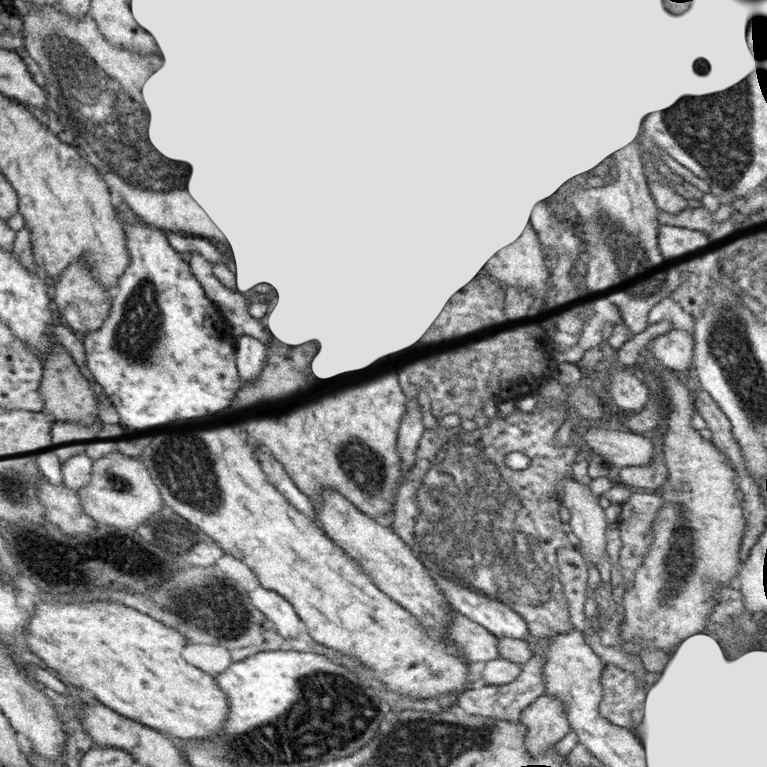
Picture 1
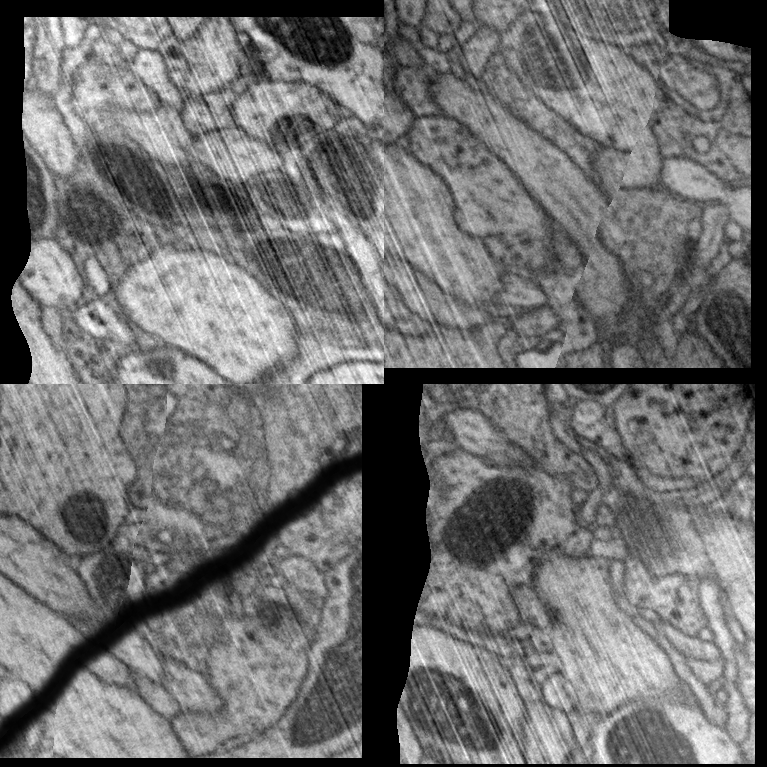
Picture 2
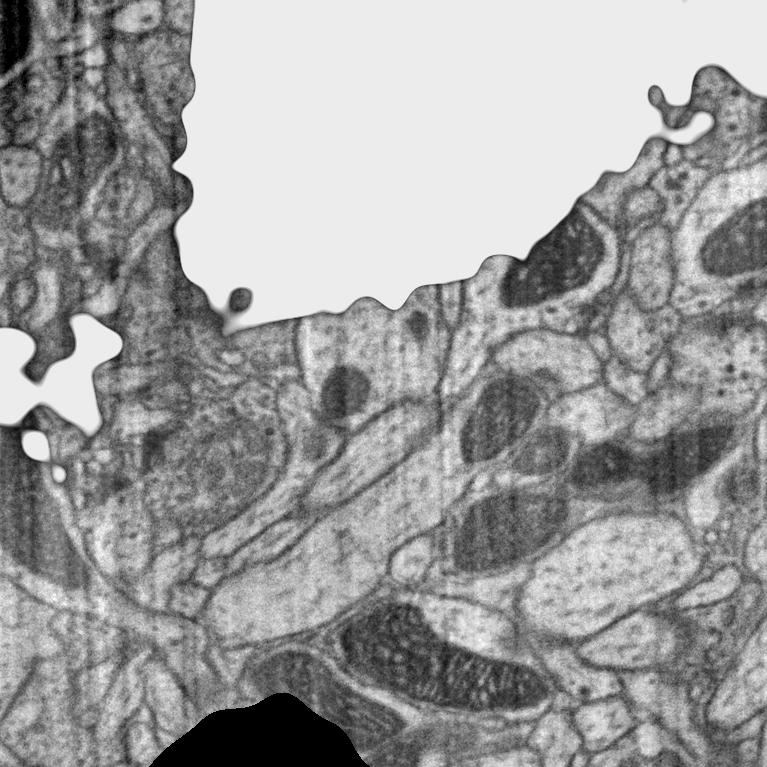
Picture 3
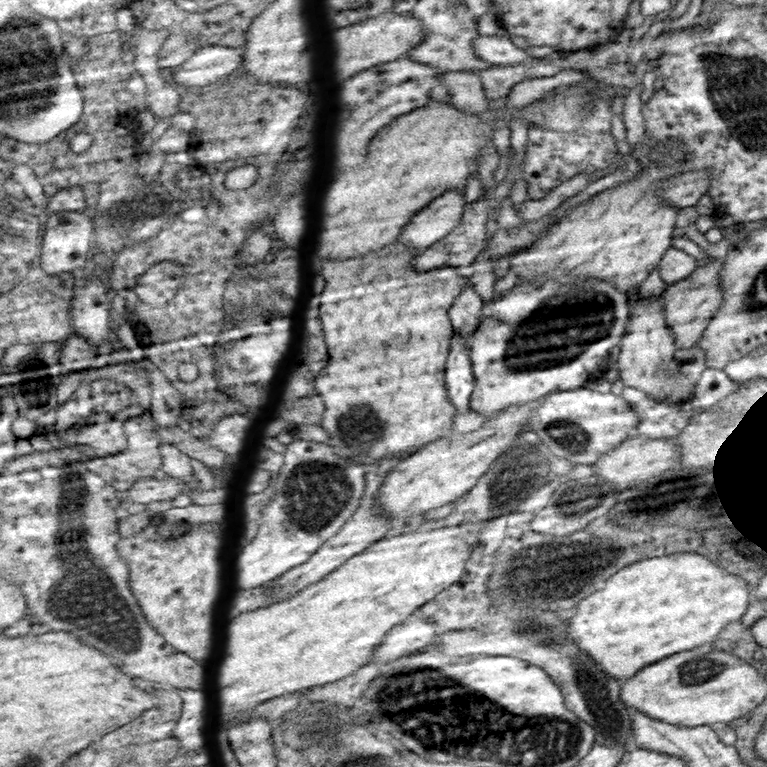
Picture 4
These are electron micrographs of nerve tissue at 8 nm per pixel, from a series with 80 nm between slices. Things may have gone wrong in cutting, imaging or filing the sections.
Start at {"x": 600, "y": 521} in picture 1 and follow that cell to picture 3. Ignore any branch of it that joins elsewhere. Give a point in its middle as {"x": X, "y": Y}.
{"x": 130, "y": 417}

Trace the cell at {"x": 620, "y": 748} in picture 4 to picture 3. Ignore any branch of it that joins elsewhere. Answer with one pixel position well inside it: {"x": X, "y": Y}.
{"x": 556, "y": 738}

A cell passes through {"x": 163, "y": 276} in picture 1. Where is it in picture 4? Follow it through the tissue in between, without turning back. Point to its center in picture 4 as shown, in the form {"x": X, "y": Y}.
{"x": 546, "y": 336}

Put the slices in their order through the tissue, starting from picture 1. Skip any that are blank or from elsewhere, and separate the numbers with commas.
1, 3, 2, 4

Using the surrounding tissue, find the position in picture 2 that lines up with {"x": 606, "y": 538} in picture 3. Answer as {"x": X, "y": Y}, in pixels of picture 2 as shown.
{"x": 223, "y": 284}

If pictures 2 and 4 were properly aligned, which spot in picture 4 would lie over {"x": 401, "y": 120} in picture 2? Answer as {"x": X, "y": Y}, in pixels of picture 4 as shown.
{"x": 438, "y": 68}

